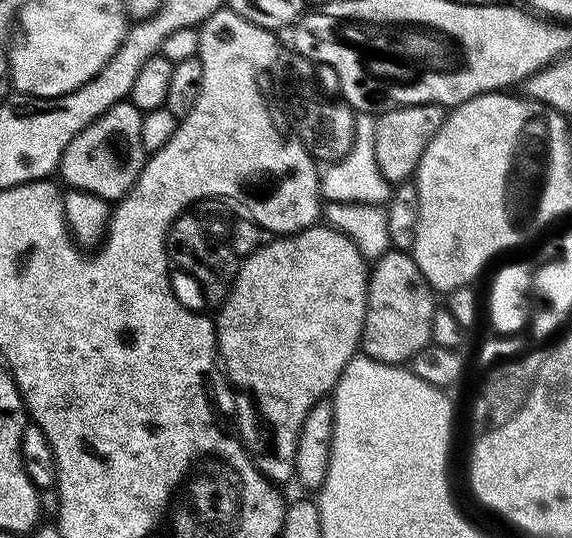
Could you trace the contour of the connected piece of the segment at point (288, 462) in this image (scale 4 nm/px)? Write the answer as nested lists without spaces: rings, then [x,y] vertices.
[[[314,226],[305,228],[296,234],[285,234],[280,238],[273,238],[270,244],[257,248],[249,257],[240,261],[237,269],[237,277],[233,279],[233,285],[229,287],[227,298],[223,301],[215,316],[217,329],[217,351],[220,363],[223,365],[224,375],[228,383],[236,389],[233,398],[233,410],[235,413],[235,428],[239,433],[239,439],[245,445],[246,452],[253,459],[253,465],[258,472],[262,472],[267,479],[278,486],[285,486],[288,480],[294,479],[295,470],[295,446],[299,442],[299,430],[307,418],[307,414],[319,401],[326,399],[336,388],[347,362],[358,355],[361,342],[361,331],[365,321],[365,297],[363,289],[367,284],[367,272],[363,265],[361,251],[341,232],[328,226]]]

